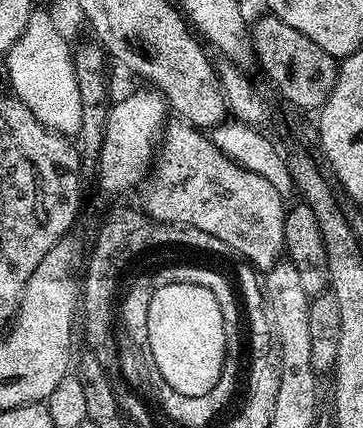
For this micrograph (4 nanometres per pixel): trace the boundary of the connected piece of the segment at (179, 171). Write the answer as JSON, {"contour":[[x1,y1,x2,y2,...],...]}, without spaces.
{"contour":[[182,121,168,122,161,146,158,148,157,154,153,160,153,166,149,172,149,178,146,180,143,191,142,210,150,215,152,219,156,219,158,223,180,223,186,227,193,229,201,229,201,233,210,233,212,237,218,237,219,240,225,241,225,245,229,245,229,249,236,256,239,254,241,258,248,259,253,266,259,270,259,273,265,273,273,264,279,262,284,254,283,249,283,216,285,214,284,196,277,193,277,189,273,189,273,185,269,185,269,181,265,181,265,177,257,177,257,173,253,173,249,169,245,169,241,164,232,161,225,153,221,153,221,149,217,149,217,145,211,142,210,138,202,130,192,127,190,123]]}

